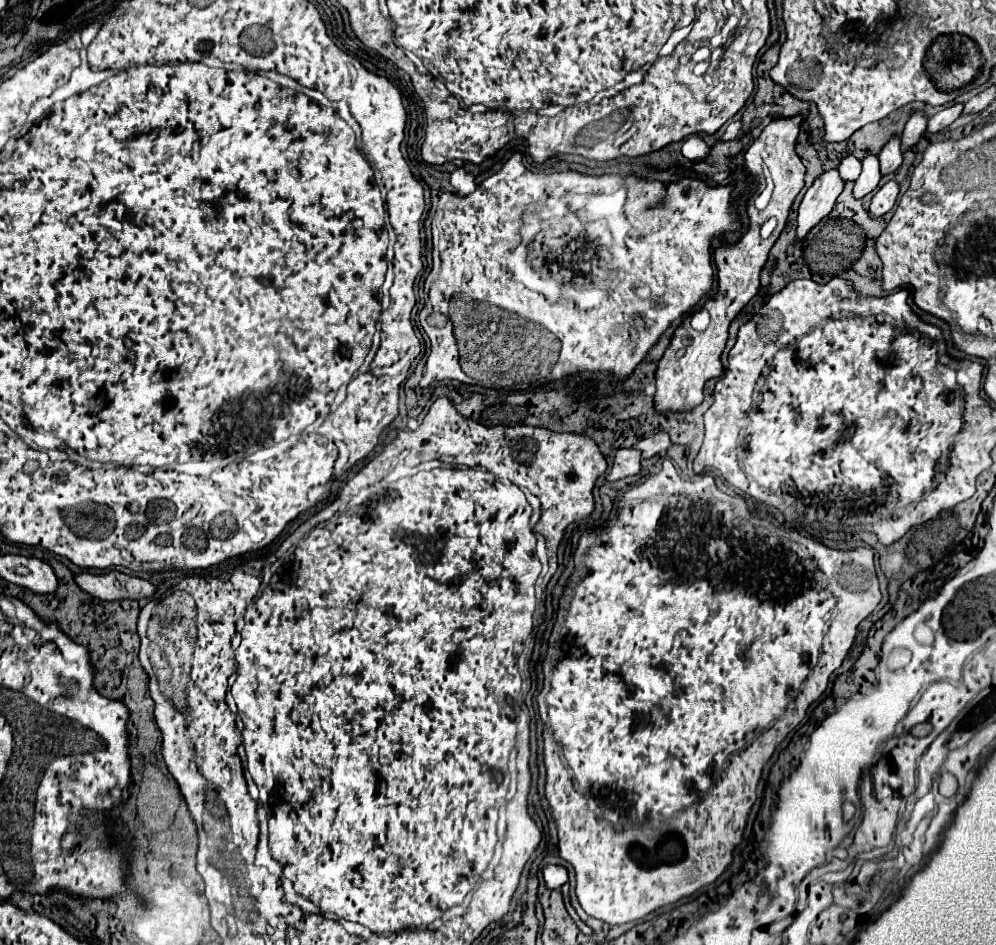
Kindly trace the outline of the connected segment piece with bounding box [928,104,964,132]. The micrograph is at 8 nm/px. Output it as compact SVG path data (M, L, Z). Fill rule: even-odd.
M952 104L952 106L946 106L940 112L936 112L928 120L928 132L940 132L942 128L950 126L962 114L962 108L964 108L964 104Z

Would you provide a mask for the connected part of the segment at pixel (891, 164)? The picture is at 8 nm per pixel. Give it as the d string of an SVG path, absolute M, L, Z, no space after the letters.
M894 134L884 144L884 148L880 150L878 158L880 158L880 170L882 170L882 174L894 172L902 164L902 150L900 150L900 138L898 138L898 134Z

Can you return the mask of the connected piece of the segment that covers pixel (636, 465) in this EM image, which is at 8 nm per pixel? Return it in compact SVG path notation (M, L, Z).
M622 448L622 450L618 450L616 458L614 458L614 466L608 472L606 480L614 482L614 480L622 480L626 476L638 474L640 472L640 460L642 460L642 454L636 448Z

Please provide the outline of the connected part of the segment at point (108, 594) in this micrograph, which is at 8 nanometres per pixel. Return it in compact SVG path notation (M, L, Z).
M118 570L106 572L106 574L78 574L76 582L84 592L98 600L140 600L140 598L152 598L156 592L156 586L150 580L130 576Z

